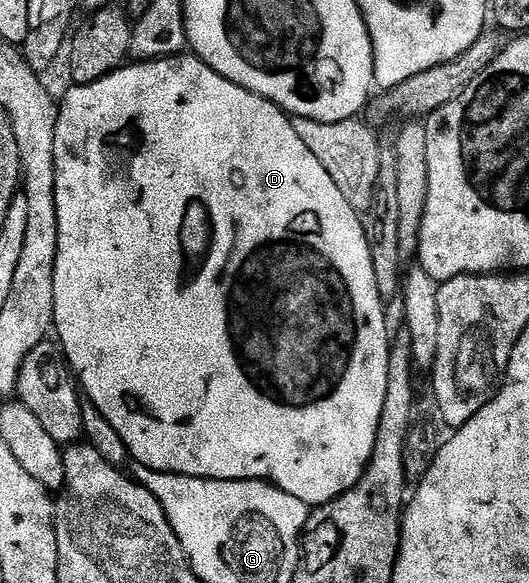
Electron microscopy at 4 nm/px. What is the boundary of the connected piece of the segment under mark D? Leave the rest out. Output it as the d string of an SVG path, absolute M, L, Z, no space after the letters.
M178 55L162 57L160 61L142 61L129 63L114 73L108 73L98 81L92 81L88 87L77 87L57 111L55 123L55 145L53 147L53 171L55 173L55 211L57 212L57 254L53 263L53 324L57 329L56 340L63 354L64 364L75 378L84 400L91 402L99 415L115 429L115 435L123 439L125 452L134 457L137 465L154 469L160 473L174 473L180 477L210 477L216 481L267 481L277 485L287 495L295 495L304 505L316 507L334 501L343 495L365 473L375 447L375 439L379 431L379 419L383 415L383 399L387 399L387 375L389 374L389 346L391 332L385 326L386 306L382 304L379 287L376 286L375 270L372 266L366 228L362 218L343 199L339 187L327 175L323 163L311 155L309 148L295 135L290 118L285 110L272 105L267 99L239 87L219 75L207 63L203 63L196 55Z

